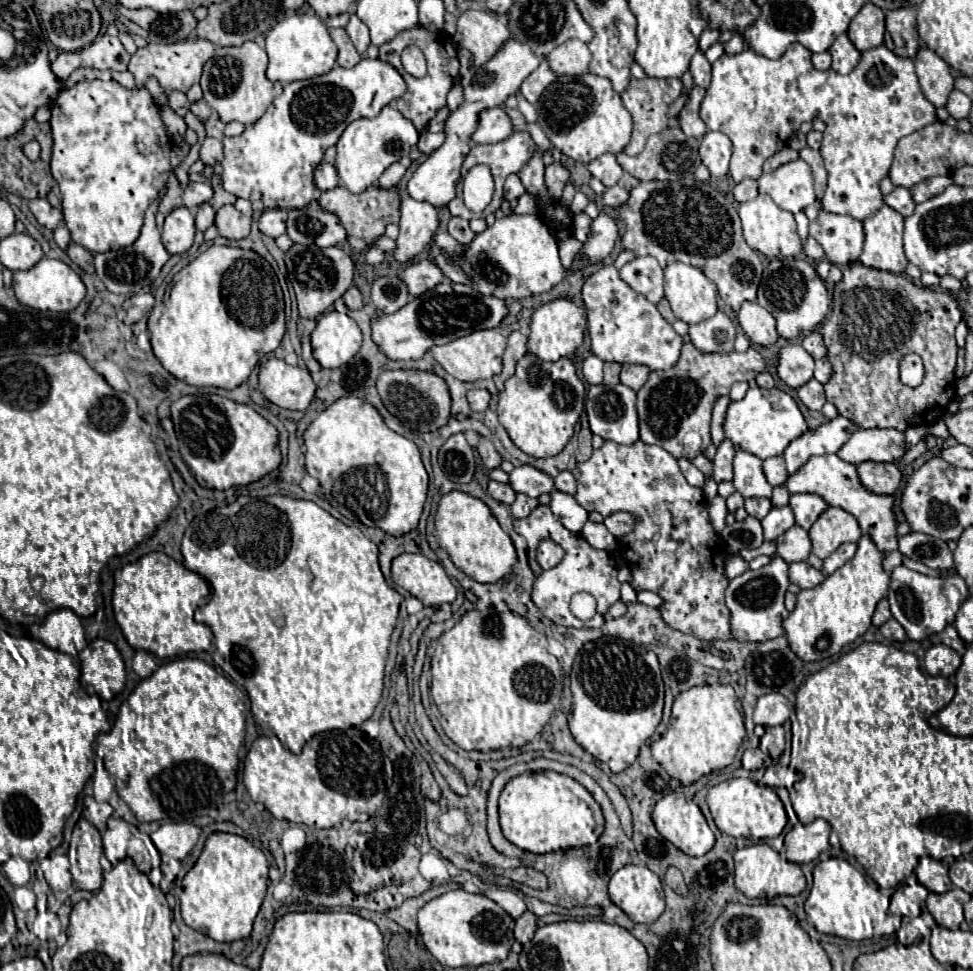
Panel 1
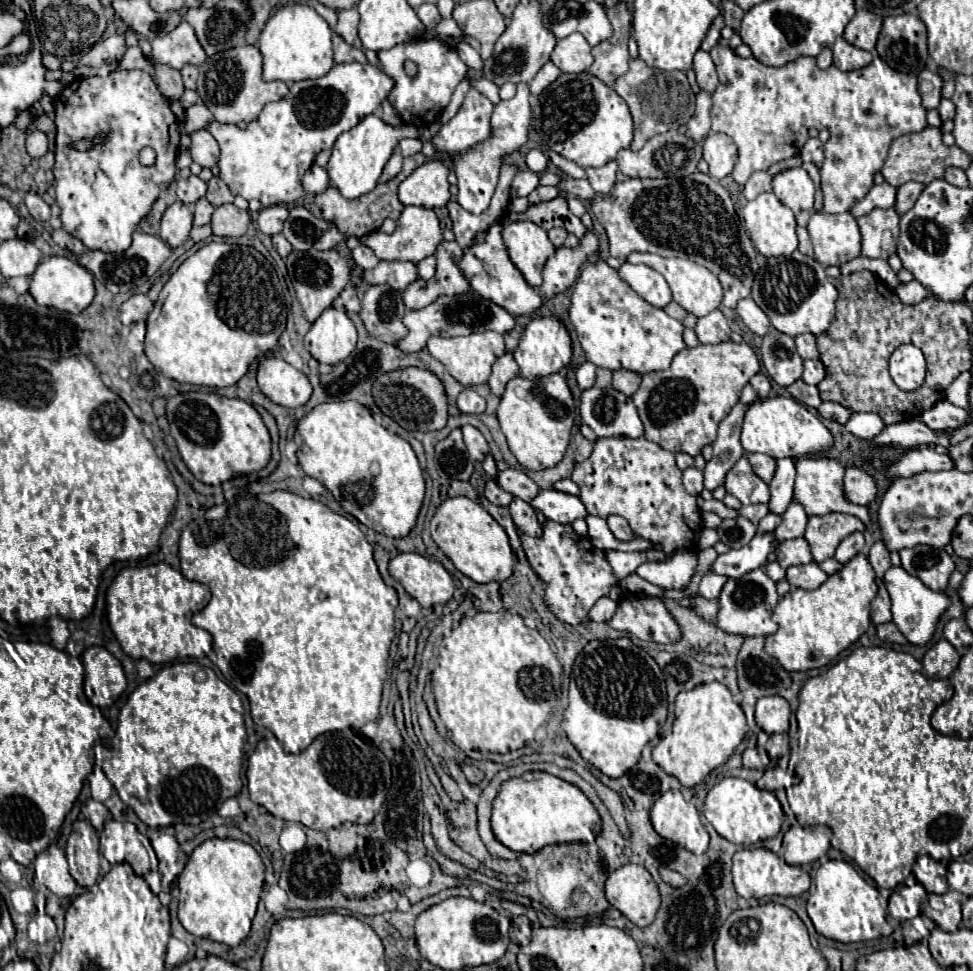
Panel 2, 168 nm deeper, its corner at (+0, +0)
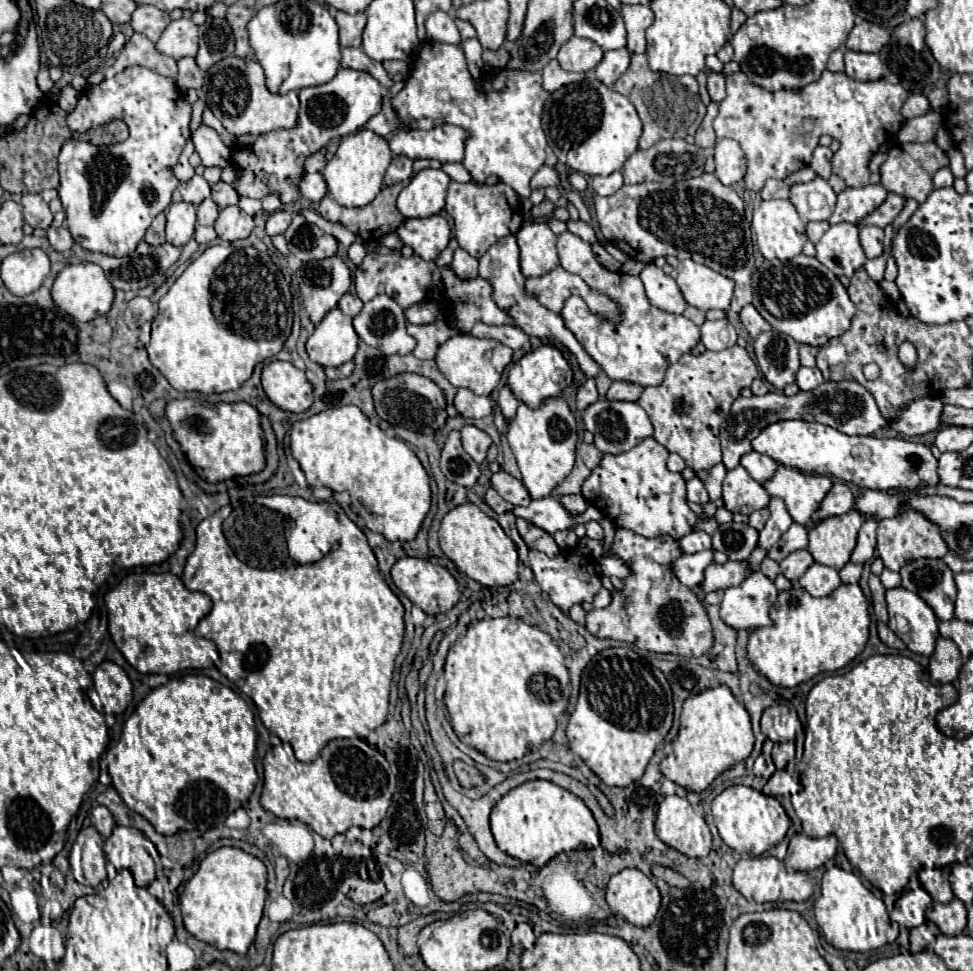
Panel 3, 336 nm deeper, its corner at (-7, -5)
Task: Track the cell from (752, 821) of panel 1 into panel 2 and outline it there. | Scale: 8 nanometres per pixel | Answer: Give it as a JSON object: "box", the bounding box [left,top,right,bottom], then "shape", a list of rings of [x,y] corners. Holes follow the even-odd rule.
{"box":[705,778,783,846],"shape":[[[723,778],[705,798],[705,818],[725,840],[741,846],[751,846],[779,834],[783,824],[783,810],[779,800],[769,790],[759,790],[755,784],[741,778]]]}

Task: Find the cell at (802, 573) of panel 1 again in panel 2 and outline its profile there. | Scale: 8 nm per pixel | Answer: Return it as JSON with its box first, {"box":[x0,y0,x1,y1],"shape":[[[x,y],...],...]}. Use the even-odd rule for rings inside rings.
{"box":[787,562,827,590],"shape":[[[809,562],[809,564],[787,568],[787,580],[795,588],[815,590],[815,588],[819,588],[827,580],[827,574],[819,568],[817,562]]]}

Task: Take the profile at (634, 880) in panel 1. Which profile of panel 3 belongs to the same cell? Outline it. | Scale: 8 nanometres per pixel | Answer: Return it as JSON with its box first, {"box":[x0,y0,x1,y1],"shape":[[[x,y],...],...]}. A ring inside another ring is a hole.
{"box":[606,869,660,927],"shape":[[[624,869],[616,873],[606,887],[606,901],[612,913],[622,915],[636,927],[648,927],[660,907],[660,891],[638,869]]]}

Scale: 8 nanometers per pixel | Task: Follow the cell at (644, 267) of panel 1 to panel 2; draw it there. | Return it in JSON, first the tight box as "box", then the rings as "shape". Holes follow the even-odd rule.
{"box":[619,262,671,308],"shape":[[[625,262],[619,270],[619,276],[649,304],[655,308],[665,308],[671,302],[671,290],[665,278],[649,268],[647,264],[629,264]]]}

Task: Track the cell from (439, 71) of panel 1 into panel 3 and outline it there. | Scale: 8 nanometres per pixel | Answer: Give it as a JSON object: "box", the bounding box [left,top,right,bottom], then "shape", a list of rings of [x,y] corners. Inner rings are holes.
{"box":[392,41,548,197],"shape":[[[426,41],[418,49],[414,71],[406,79],[406,87],[394,95],[392,107],[402,123],[402,127],[408,129],[432,129],[442,123],[466,127],[470,135],[466,140],[466,155],[464,155],[464,167],[472,175],[474,185],[486,185],[490,175],[496,175],[506,185],[512,185],[520,197],[530,197],[530,177],[544,165],[546,159],[546,135],[542,131],[540,115],[544,101],[548,93],[542,89],[542,75],[540,73],[508,73],[500,71],[502,75],[502,87],[496,91],[494,87],[484,87],[482,91],[478,83],[470,77],[466,67],[464,51],[458,45],[448,43],[432,43]]]}

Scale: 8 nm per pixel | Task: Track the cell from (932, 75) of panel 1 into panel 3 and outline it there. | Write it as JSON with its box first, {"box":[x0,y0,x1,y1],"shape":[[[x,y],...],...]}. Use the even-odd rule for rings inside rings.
{"box":[902,93,930,119],"shape":[[[912,93],[908,97],[908,101],[904,103],[904,109],[902,109],[902,115],[906,119],[912,119],[912,117],[920,117],[920,115],[926,115],[930,111],[930,101],[926,95],[922,93]]]}

